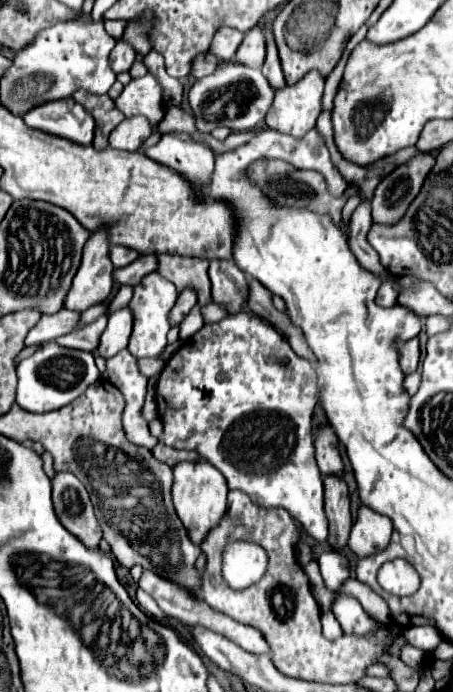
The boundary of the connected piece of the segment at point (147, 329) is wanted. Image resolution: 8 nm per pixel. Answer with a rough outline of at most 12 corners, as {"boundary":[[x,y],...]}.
{"boundary":[[160,273],[146,275],[128,303],[128,351],[158,357],[178,291]]}

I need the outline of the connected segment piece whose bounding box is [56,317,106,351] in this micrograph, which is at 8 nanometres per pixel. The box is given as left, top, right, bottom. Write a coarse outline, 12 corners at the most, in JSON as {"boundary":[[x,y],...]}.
{"boundary":[[106,317],[56,339],[58,345],[94,351]]}

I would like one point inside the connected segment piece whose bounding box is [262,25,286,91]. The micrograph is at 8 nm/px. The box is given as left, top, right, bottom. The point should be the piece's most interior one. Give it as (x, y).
(272, 71)

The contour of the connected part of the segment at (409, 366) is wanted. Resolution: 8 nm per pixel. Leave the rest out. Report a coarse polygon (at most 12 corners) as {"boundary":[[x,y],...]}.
{"boundary":[[418,339],[399,347],[399,364],[404,375],[416,371],[420,359]]}

